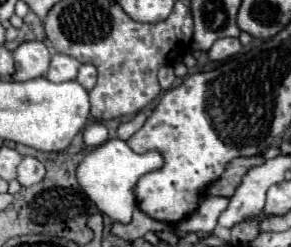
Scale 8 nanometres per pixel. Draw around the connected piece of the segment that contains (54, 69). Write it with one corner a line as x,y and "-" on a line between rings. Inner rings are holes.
45,33
45,39
43,41
47,45
47,49
49,49
49,71
45,73
45,77
49,81
53,81
53,83
63,83
63,81
75,79
81,63
75,57
57,53
55,47
51,45
51,41
47,39
47,33

